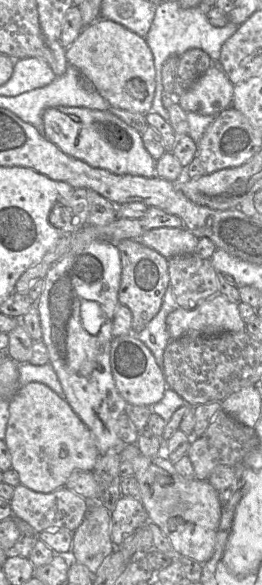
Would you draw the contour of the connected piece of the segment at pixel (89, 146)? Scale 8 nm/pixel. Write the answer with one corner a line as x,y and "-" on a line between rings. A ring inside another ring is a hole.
57,106
44,110
43,135
65,154
117,175
156,176
156,160
146,150
141,133
108,110

